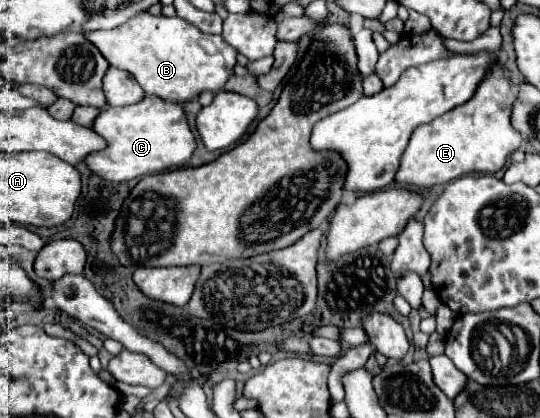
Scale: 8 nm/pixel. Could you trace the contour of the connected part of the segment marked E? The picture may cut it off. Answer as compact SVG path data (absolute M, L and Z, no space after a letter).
M495 65L493 71L495 73L487 75L479 85L473 99L413 131L395 175L397 183L431 187L449 183L467 173L497 173L503 169L507 157L519 149L523 137L511 125L515 91L511 89L509 79L505 79L501 65Z

